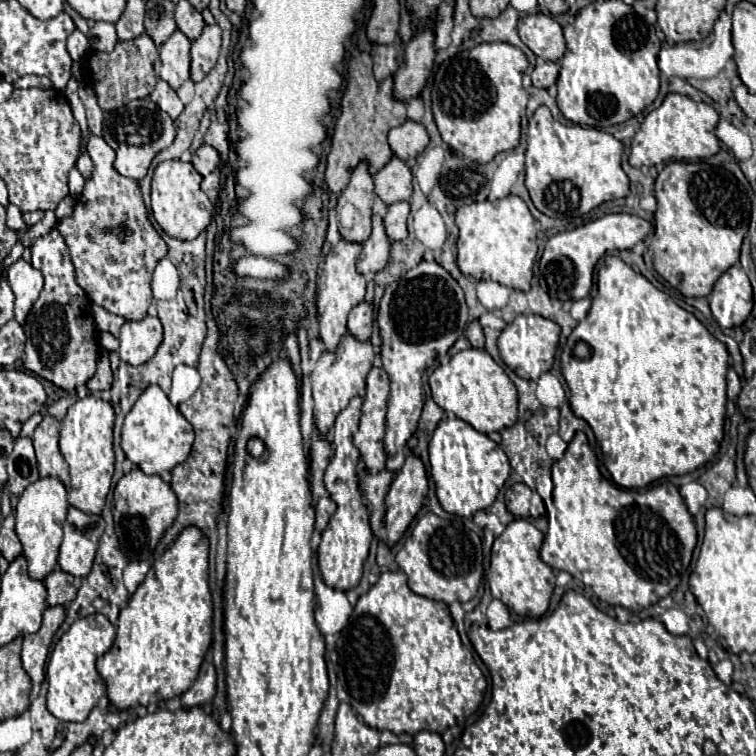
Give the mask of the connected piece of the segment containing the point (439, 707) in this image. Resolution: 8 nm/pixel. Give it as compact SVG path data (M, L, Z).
M401 570L383 572L379 582L359 598L349 626L343 630L343 670L349 704L355 712L371 728L389 730L393 734L417 734L423 730L441 734L469 718L479 708L488 686L470 649L462 643L449 608L443 602L411 592L407 576Z

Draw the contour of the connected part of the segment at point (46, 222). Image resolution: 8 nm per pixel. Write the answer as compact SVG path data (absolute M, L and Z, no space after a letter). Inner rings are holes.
M47 210L47 212L45 212L45 218L43 218L39 224L31 226L25 234L21 234L21 242L23 242L23 246L31 246L37 238L45 236L45 234L55 226L55 222L57 222L55 212L53 212L53 210Z

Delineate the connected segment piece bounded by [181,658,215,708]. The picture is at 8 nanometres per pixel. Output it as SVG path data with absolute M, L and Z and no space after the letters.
M207 658L199 670L197 680L193 686L181 696L181 708L195 708L205 706L215 696L215 668L211 658Z

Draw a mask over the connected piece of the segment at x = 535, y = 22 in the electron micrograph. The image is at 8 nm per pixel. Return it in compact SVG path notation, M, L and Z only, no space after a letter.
M529 14L519 18L519 38L543 60L557 62L565 54L565 38L557 20L545 14Z

